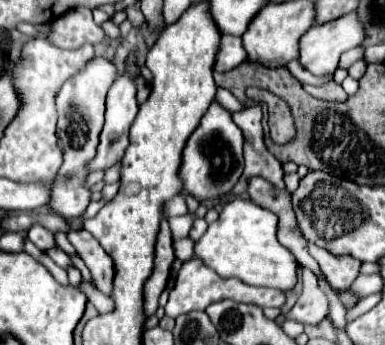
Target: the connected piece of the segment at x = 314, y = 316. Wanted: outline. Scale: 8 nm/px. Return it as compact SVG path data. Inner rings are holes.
M302 269L302 273L304 273L302 275L302 279L304 279L304 291L302 291L300 299L296 301L296 305L292 307L292 311L288 315L280 315L276 319L278 325L282 325L284 319L294 319L294 321L298 321L302 325L318 325L330 313L328 297L318 287L318 279L312 277L306 269Z

